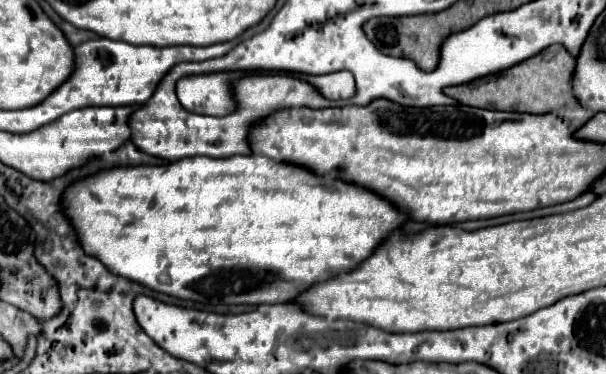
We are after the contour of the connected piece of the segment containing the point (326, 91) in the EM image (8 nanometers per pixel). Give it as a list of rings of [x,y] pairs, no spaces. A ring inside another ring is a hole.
[[[336,71],[336,73],[328,73],[328,75],[292,75],[292,77],[298,77],[298,79],[310,83],[326,99],[334,99],[334,101],[350,99],[356,93],[354,75],[350,71]]]

